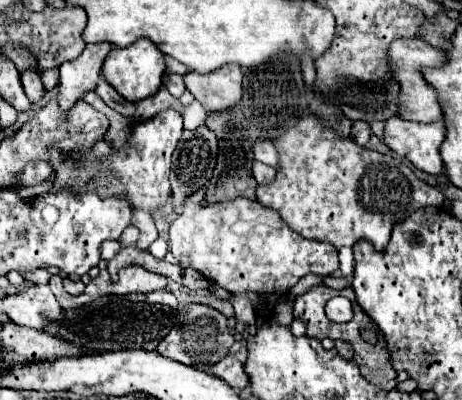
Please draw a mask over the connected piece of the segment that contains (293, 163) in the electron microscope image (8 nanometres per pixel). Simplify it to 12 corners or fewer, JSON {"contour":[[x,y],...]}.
{"contour":[[313,113],[257,201],[335,249],[385,251],[443,193]]}

